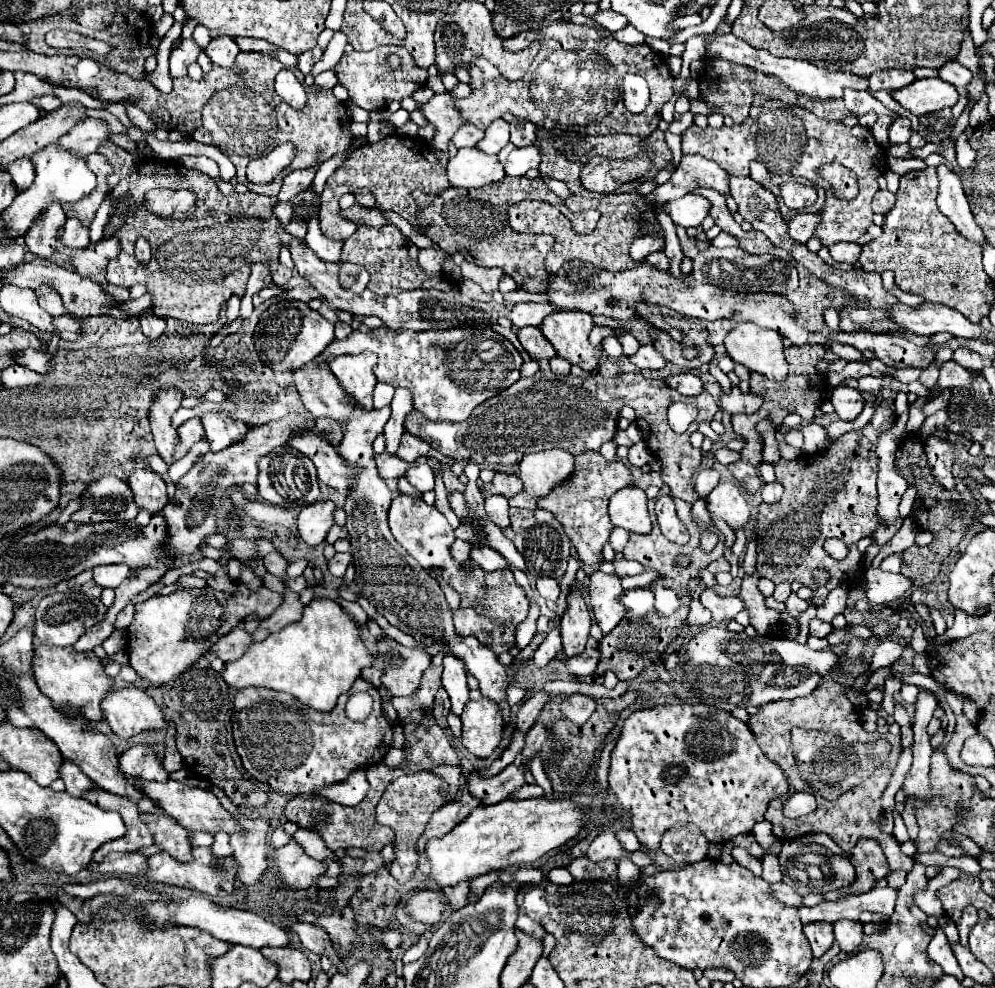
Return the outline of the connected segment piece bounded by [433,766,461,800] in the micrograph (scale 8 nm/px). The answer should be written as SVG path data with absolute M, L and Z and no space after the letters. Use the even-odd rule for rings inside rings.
M437 766L433 772L441 774L449 782L449 786L451 786L451 800L453 800L455 792L459 788L459 782L461 782L461 766Z

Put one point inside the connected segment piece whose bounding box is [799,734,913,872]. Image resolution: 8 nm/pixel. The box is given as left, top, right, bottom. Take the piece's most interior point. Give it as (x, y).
(854, 815)

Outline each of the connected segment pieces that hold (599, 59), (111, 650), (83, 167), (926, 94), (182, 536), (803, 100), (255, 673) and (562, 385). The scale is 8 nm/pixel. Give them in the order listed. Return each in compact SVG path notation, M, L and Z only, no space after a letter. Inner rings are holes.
M557 20L543 30L525 32L525 36L519 34L519 38L517 36L511 38L511 42L515 42L515 40L529 40L529 44L531 42L541 44L541 50L539 50L537 58L533 60L533 70L529 70L521 80L507 80L507 78L501 78L499 70L493 68L493 64L487 62L485 58L473 60L473 66L469 68L471 88L473 88L471 98L457 98L455 94L451 94L453 104L457 106L457 110L461 110L461 116L465 118L467 124L485 130L493 120L501 118L505 112L511 112L513 116L531 120L533 124L545 126L545 128L563 128L563 130L573 130L573 132L581 132L581 134L591 134L591 136L633 134L633 136L639 136L641 140L645 140L657 128L657 124L661 120L663 104L669 102L673 96L673 76L667 68L667 58L663 54L651 50L647 44L627 46L627 44L613 40L607 32L599 34L589 26L573 24L571 20ZM627 72L641 74L649 84L651 102L645 108L645 112L641 112L641 114L631 114L623 106L623 74L627 74Z
M115 630L105 642L103 642L103 648L105 652L111 656L111 654L117 654L121 648L125 646L125 632L123 630Z
M57 142L45 146L45 150L39 150L37 154L31 156L35 164L35 180L33 184L23 190L15 202L5 210L5 228L9 236L23 236L31 222L49 206L49 202L59 200L59 202L77 202L85 198L93 188L95 188L95 174L87 166L87 158L71 154L69 150L61 148Z
M941 78L915 80L913 84L893 92L891 96L915 116L925 116L943 108L953 108L959 100L955 86Z
M293 412L281 420L273 420L261 426L251 426L241 442L235 442L233 446L227 446L221 452L207 452L205 456L201 456L201 460L197 460L191 466L191 470L177 482L177 492L173 500L169 500L169 504L161 510L169 526L169 552L173 552L175 556L175 554L191 554L193 550L197 550L199 544L205 542L205 538L217 532L217 510L221 496L227 494L233 486L245 482L257 485L259 458L271 454L275 448L287 446L293 434L309 434L309 432L317 434L319 438L327 438L325 432L315 430L313 418L301 412Z
M799 94L799 104L803 108L807 108L813 112L816 116L823 119L834 120L842 122L851 113L842 105L841 100L811 100L803 94Z
M321 598L305 606L299 622L285 626L277 634L269 634L265 642L253 644L243 658L227 662L223 680L235 690L257 686L287 692L313 710L329 712L335 708L337 698L351 688L361 676L361 670L371 666L371 662L373 656L363 646L355 620L335 600Z
M539 360L537 380L519 380L509 390L497 394L497 398L485 400L465 422L429 422L425 414L419 410L411 410L405 418L405 430L415 436L427 440L435 450L455 460L471 460L477 464L513 464L519 462L529 452L539 452L541 448L563 448L571 454L579 454L585 450L599 450L603 442L613 440L617 432L617 418L621 406L631 406L637 412L639 428L643 432L643 440L649 442L651 452L663 460L661 478L671 488L673 498L681 498L685 502L695 502L699 496L693 490L693 476L701 464L701 452L695 450L689 442L691 432L697 430L699 420L711 422L715 412L719 410L713 396L703 390L699 396L681 396L677 390L665 386L663 380L645 378L641 374L619 374L613 378L603 378L601 374L593 374L591 378L577 376L559 376L551 372L549 360ZM673 400L681 400L699 408L697 422L683 434L675 434L667 422L667 406ZM523 402L529 414L529 430L523 430ZM589 414L589 430L579 430L579 424L587 420Z

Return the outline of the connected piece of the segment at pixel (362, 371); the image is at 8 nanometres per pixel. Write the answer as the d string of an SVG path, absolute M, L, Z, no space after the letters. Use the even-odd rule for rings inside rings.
M361 352L361 354L343 354L329 362L329 370L337 376L339 384L347 394L351 394L357 404L363 408L373 406L373 388L377 384L373 366L377 364L377 354Z

